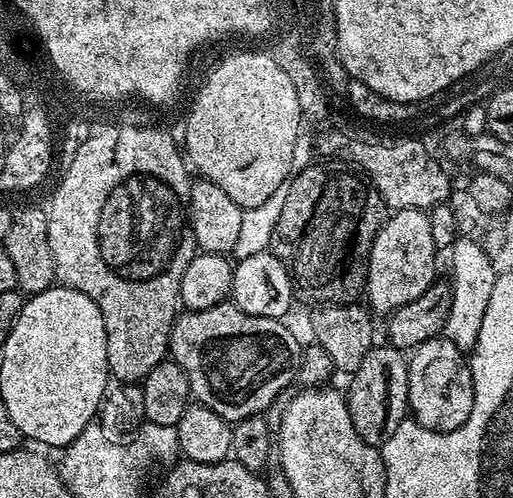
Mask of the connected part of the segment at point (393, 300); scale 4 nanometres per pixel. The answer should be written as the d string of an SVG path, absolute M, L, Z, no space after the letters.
M398 209L385 220L366 258L368 300L373 314L387 315L418 299L437 280L438 250L430 236L430 219L423 209Z

